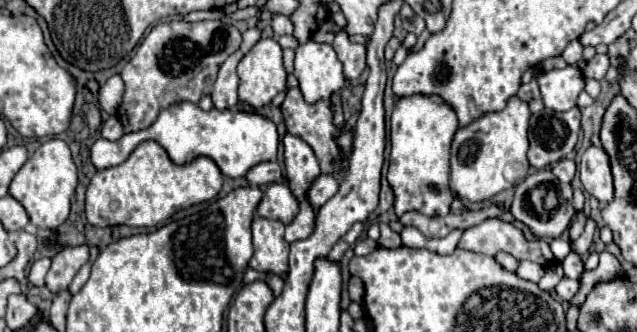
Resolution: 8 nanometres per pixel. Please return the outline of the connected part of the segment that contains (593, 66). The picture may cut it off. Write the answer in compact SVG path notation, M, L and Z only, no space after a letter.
M594 55L594 57L588 61L586 69L584 69L584 77L586 77L586 79L598 79L598 81L600 81L600 79L606 75L608 67L610 67L608 55Z

